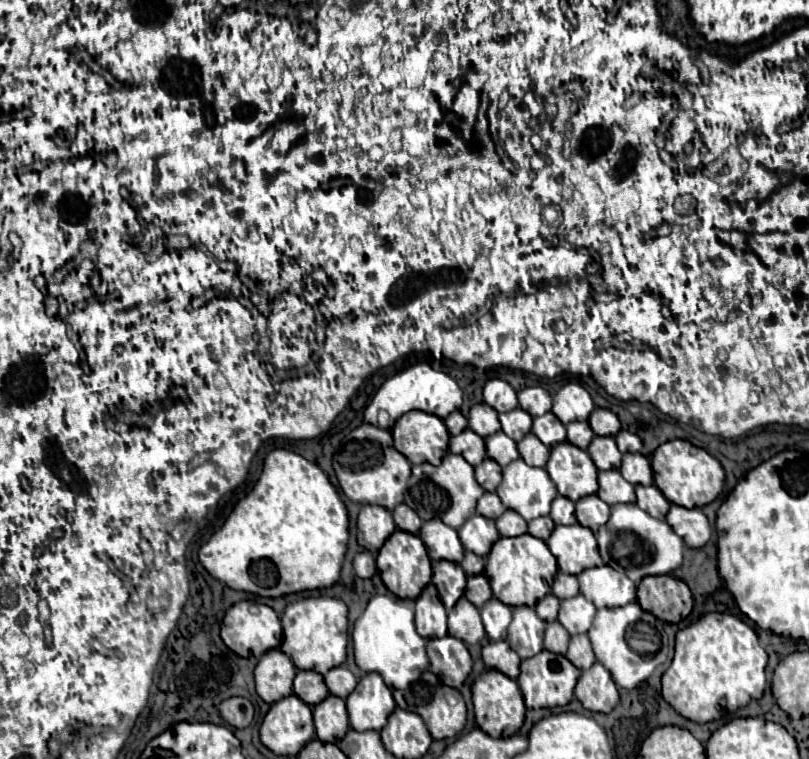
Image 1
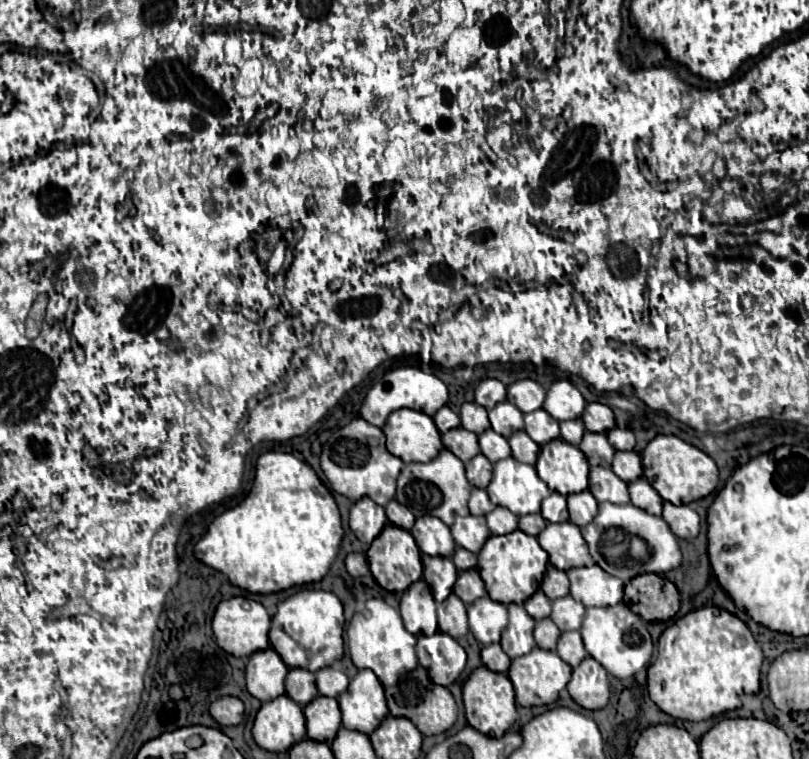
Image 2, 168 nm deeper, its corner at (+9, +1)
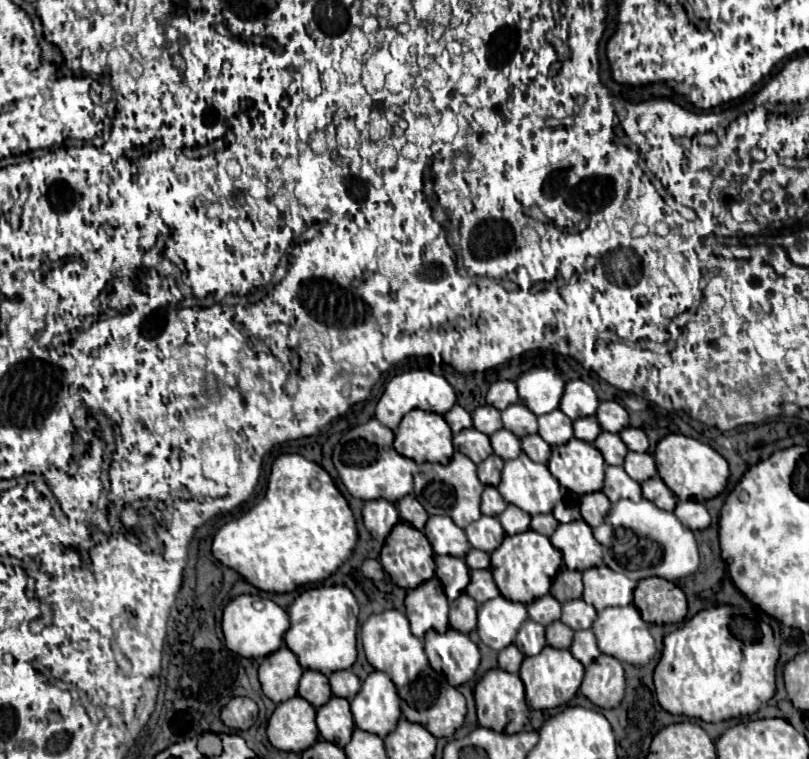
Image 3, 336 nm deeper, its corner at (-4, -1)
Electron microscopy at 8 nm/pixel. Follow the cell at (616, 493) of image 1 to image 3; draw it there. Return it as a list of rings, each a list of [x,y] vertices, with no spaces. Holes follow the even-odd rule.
[[[612,465],[606,467],[606,479],[602,491],[612,503],[620,499],[632,499],[632,501],[642,499],[640,485],[634,479],[630,479],[622,467],[612,467]]]

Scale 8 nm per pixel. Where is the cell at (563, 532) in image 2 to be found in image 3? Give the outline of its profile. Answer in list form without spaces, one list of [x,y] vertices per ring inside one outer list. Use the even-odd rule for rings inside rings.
[[[582,519],[558,525],[550,541],[560,549],[566,567],[572,571],[586,571],[602,565],[602,545],[594,539],[592,527]]]

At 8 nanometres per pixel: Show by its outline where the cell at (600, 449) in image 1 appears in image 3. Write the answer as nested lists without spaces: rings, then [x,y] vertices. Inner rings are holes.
[[[602,431],[600,437],[596,437],[594,445],[596,445],[596,449],[600,449],[600,453],[608,465],[622,465],[624,463],[628,447],[624,445],[624,441],[620,441],[618,433]]]

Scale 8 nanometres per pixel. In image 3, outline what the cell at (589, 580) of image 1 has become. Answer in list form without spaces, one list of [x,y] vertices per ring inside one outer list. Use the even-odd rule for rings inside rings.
[[[606,565],[586,569],[582,572],[582,580],[584,586],[582,598],[590,605],[594,605],[598,611],[606,607],[634,605],[636,581],[608,569]]]

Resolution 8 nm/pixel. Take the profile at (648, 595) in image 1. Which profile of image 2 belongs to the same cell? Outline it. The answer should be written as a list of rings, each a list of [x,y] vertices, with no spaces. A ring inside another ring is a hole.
[[[637,575],[625,585],[625,603],[645,621],[669,621],[679,611],[679,593],[661,575]]]

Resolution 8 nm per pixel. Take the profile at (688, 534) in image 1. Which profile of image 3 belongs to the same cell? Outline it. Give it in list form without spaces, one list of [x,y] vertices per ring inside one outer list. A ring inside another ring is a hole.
[[[680,501],[674,509],[676,517],[680,519],[682,525],[688,525],[688,529],[706,529],[710,525],[710,513],[706,507],[698,501]]]

